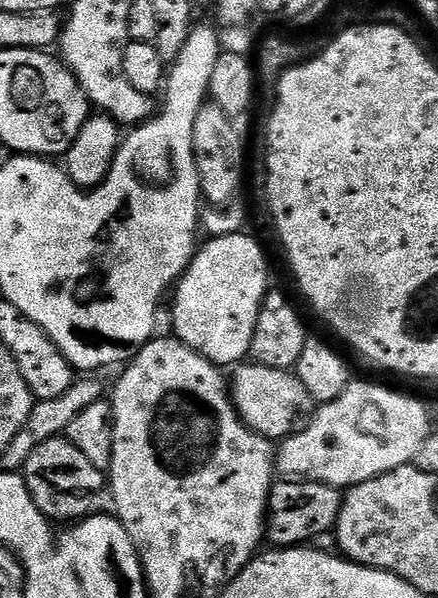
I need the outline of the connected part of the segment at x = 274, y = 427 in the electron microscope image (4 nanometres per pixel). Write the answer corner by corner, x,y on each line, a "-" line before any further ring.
240,365
234,371
235,379
232,377
229,382
231,400
244,424
262,438
272,440
282,440
303,429
317,409
315,398
309,396
309,388
305,388
305,384
301,384
298,376
290,370
247,365

